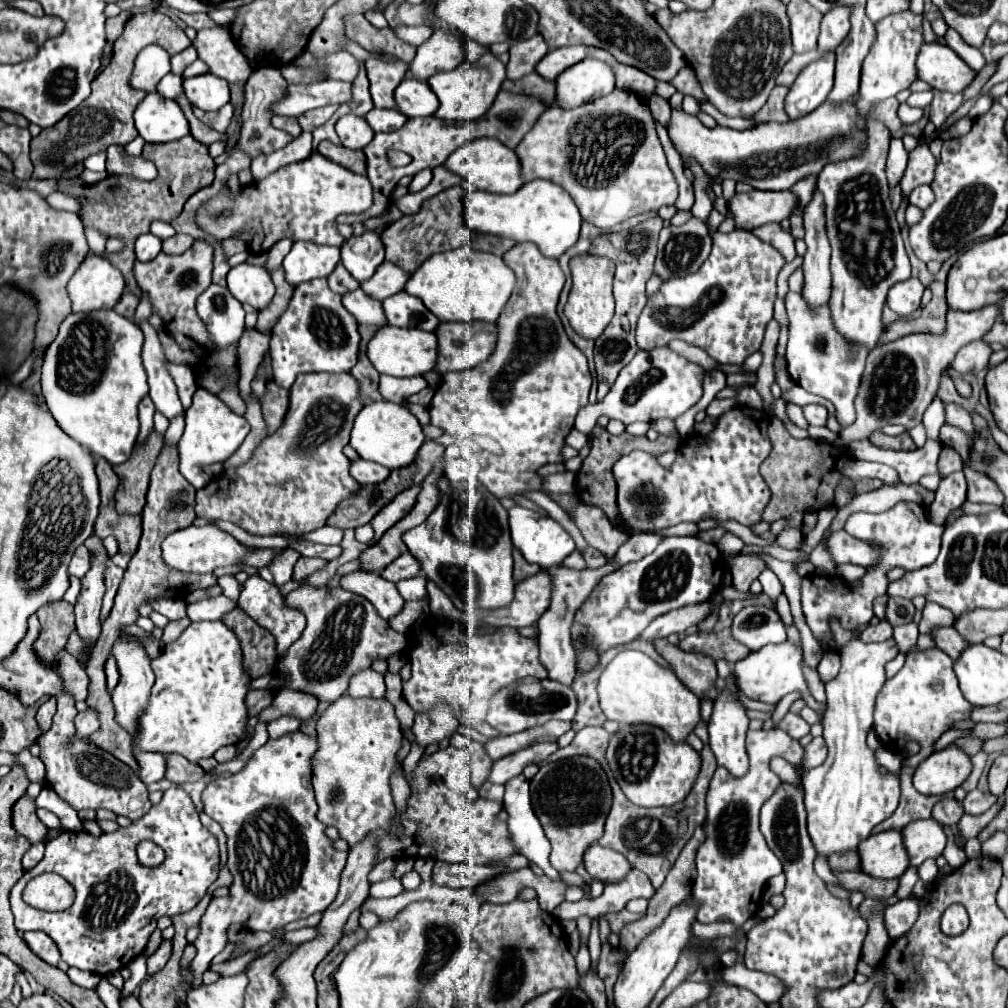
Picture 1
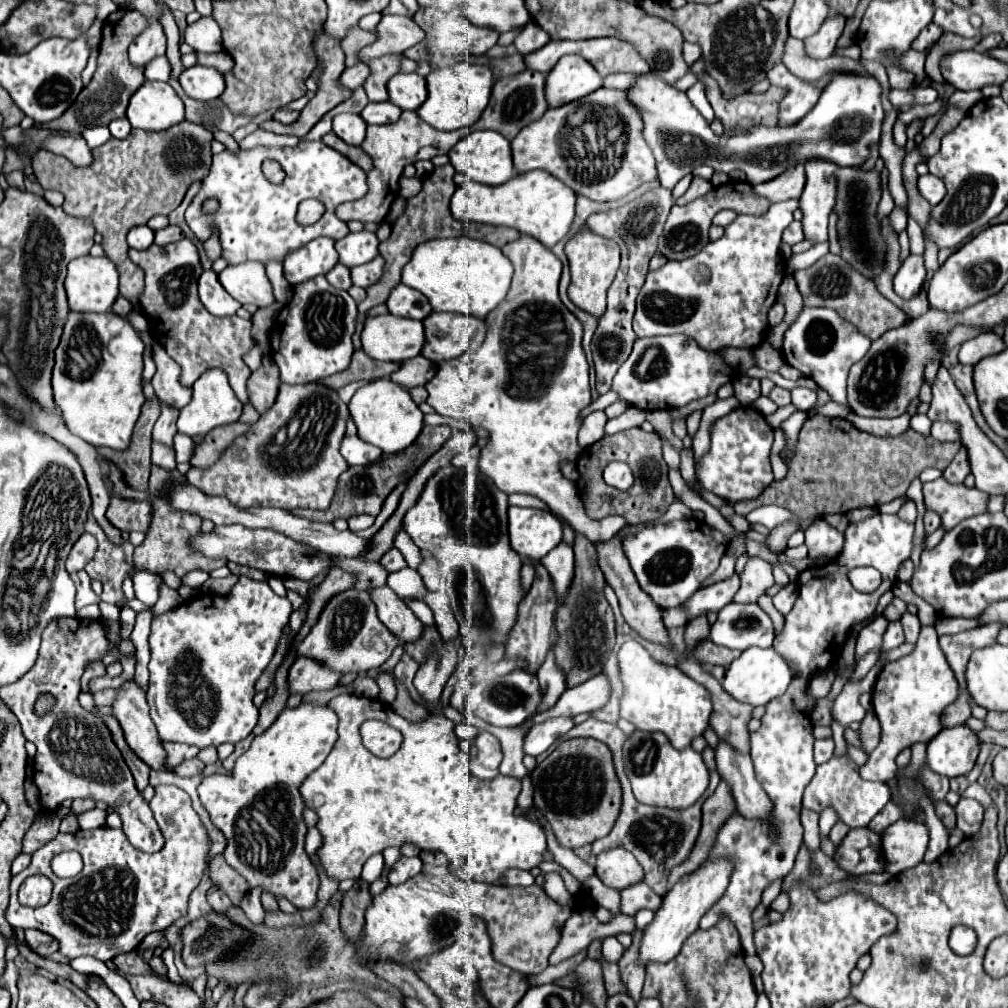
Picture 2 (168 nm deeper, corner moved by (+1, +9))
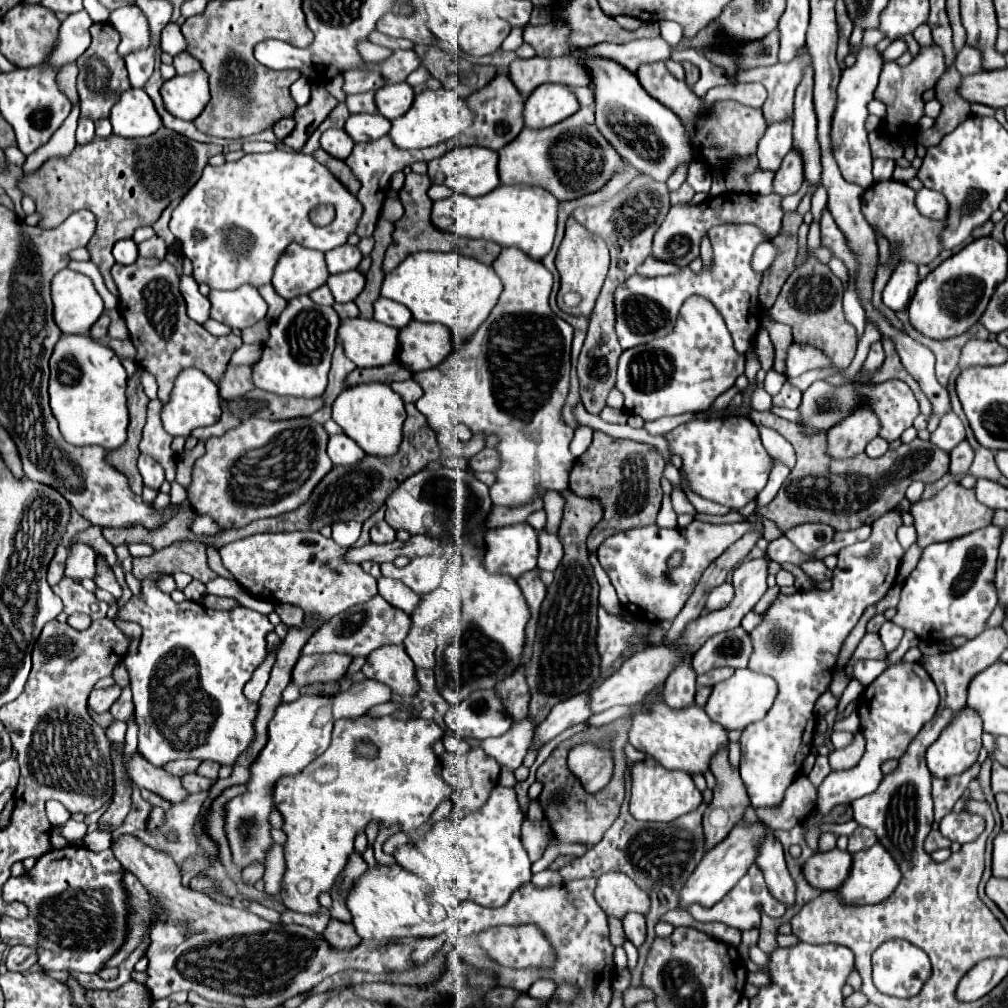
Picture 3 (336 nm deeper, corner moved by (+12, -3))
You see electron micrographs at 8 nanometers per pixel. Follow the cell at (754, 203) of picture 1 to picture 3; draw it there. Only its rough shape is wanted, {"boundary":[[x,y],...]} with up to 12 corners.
{"boundary":[[790,151],[774,177],[780,197],[800,189],[802,159]]}

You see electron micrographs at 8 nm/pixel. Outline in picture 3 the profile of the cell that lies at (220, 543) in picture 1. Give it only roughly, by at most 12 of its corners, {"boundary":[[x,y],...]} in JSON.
{"boundary":[[318,531],[220,549],[254,597],[322,623],[370,601],[376,579]]}

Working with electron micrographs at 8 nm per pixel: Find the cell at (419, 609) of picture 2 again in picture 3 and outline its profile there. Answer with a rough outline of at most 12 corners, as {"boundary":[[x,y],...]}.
{"boundary":[[380,595],[324,623],[302,655],[404,643],[410,617]]}

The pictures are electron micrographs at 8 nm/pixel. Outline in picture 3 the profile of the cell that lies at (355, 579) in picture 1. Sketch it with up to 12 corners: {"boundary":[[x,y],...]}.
{"boundary":[[404,645],[372,651],[362,673],[414,695],[414,663]]}

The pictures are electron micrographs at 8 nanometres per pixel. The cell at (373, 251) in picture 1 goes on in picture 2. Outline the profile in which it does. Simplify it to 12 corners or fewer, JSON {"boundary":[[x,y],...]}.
{"boundary":[[363,229],[335,243],[339,263],[357,267],[377,257],[377,235]]}

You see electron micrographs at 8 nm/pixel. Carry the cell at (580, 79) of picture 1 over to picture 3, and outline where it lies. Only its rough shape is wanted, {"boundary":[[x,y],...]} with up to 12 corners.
{"boundary":[[546,83],[526,99],[524,121],[550,127],[576,113],[568,85]]}

